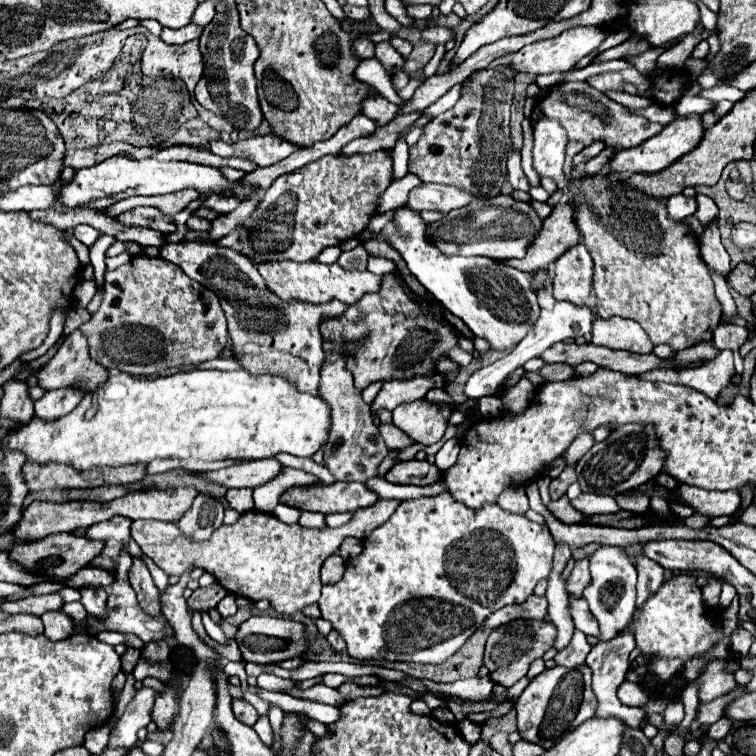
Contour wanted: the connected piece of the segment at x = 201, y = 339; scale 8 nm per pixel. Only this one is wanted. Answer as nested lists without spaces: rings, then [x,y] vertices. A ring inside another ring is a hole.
[[[131,258],[131,262],[105,274],[105,298],[101,308],[91,316],[89,322],[79,326],[89,340],[91,358],[105,368],[119,368],[133,376],[151,376],[169,368],[197,366],[201,362],[219,358],[229,344],[229,332],[225,314],[219,306],[219,298],[191,280],[179,266],[163,258]]]

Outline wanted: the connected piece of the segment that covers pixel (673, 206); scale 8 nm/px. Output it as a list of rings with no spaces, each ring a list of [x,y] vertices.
[[[675,194],[667,200],[667,210],[671,220],[683,220],[685,216],[697,210],[697,204],[695,204],[695,198],[685,198],[683,194]]]

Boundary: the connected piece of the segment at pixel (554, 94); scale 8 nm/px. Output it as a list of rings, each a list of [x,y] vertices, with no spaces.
[[[563,82],[559,86],[553,86],[551,92],[545,92],[539,100],[539,110],[545,118],[559,120],[563,124],[567,138],[587,144],[593,144],[595,140],[603,140],[605,148],[633,148],[639,146],[643,140],[659,134],[663,128],[661,124],[649,122],[645,116],[629,112],[623,104],[617,104],[607,94],[597,92],[595,88],[587,90],[585,82]]]

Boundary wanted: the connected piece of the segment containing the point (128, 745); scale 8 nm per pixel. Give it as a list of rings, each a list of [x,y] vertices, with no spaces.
[[[145,686],[141,690],[137,690],[135,700],[127,706],[125,714],[117,720],[117,724],[111,732],[111,740],[105,750],[115,750],[115,748],[131,750],[131,748],[135,748],[135,744],[139,742],[137,732],[151,722],[153,700],[155,700],[155,690],[145,688]]]

